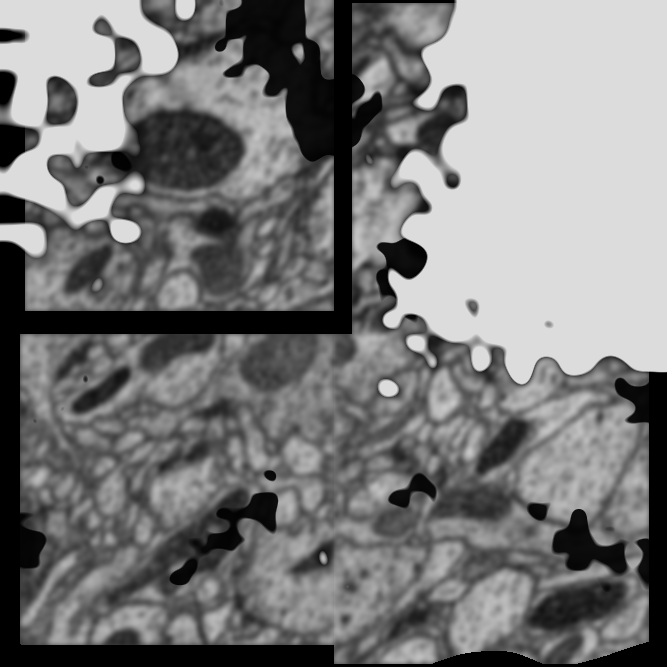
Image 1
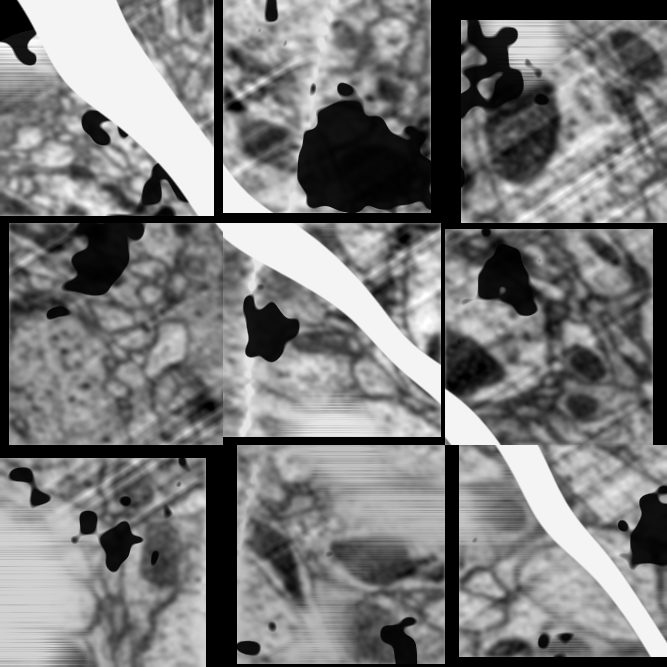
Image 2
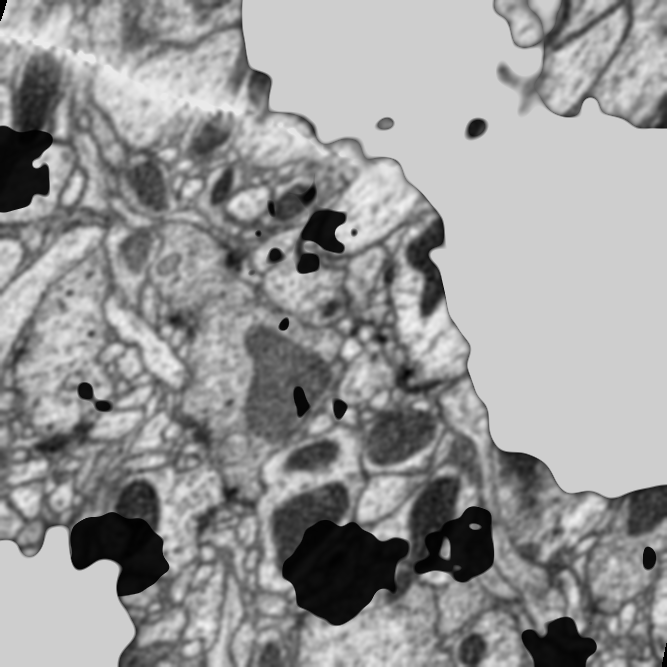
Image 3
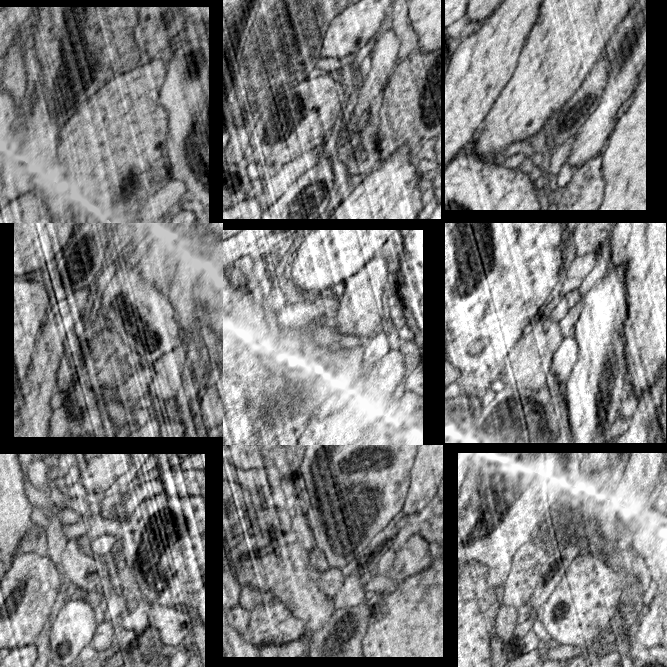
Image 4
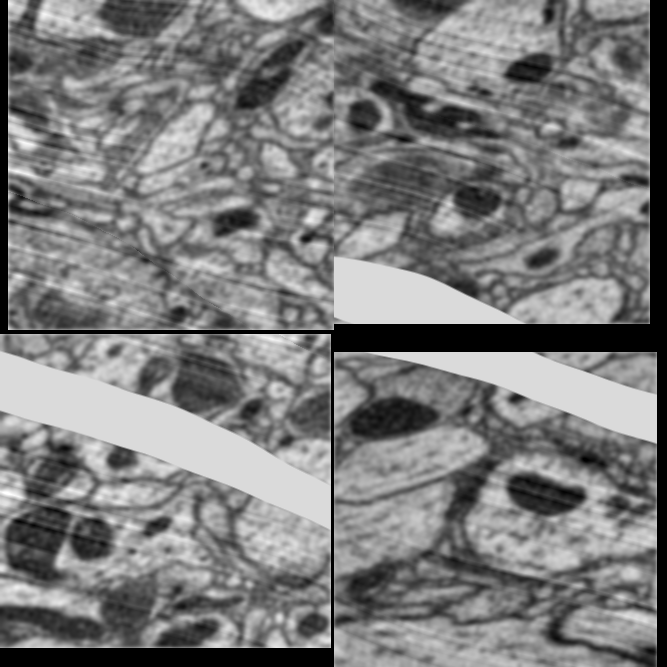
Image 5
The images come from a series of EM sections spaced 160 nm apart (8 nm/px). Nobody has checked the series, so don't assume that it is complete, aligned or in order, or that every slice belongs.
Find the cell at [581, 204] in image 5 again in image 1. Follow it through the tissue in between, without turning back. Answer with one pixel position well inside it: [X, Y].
[444, 397]

